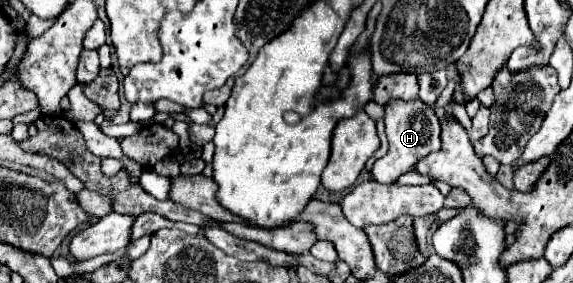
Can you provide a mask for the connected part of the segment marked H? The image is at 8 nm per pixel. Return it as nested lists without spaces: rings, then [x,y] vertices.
[[[389,100],[385,104],[385,132],[389,140],[389,152],[373,164],[373,178],[381,184],[393,184],[401,174],[409,172],[417,160],[427,156],[433,150],[441,148],[441,124],[431,106],[427,106],[423,100]]]

